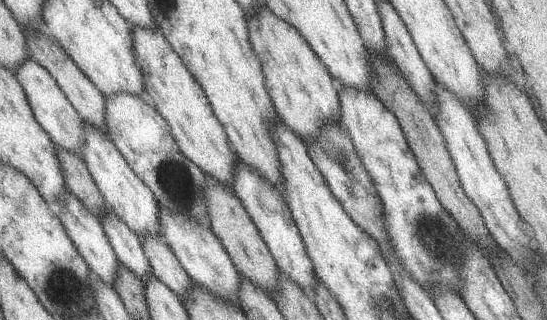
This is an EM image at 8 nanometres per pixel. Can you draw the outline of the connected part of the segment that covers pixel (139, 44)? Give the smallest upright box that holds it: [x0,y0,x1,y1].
[132,27,237,190]

